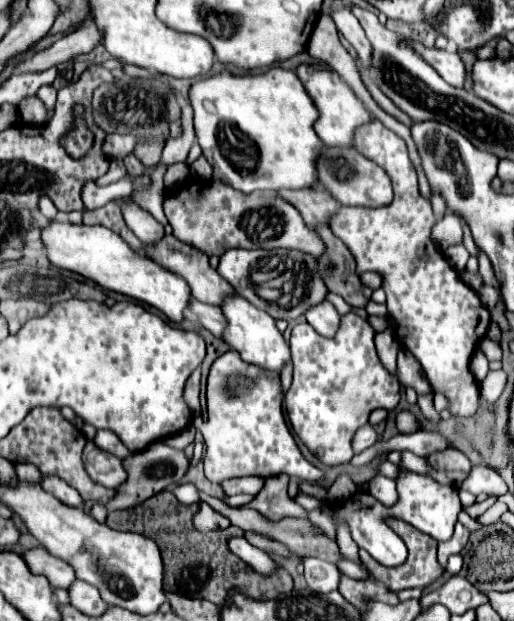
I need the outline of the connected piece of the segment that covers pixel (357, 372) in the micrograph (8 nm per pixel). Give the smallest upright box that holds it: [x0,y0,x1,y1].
[284,312,400,466]

